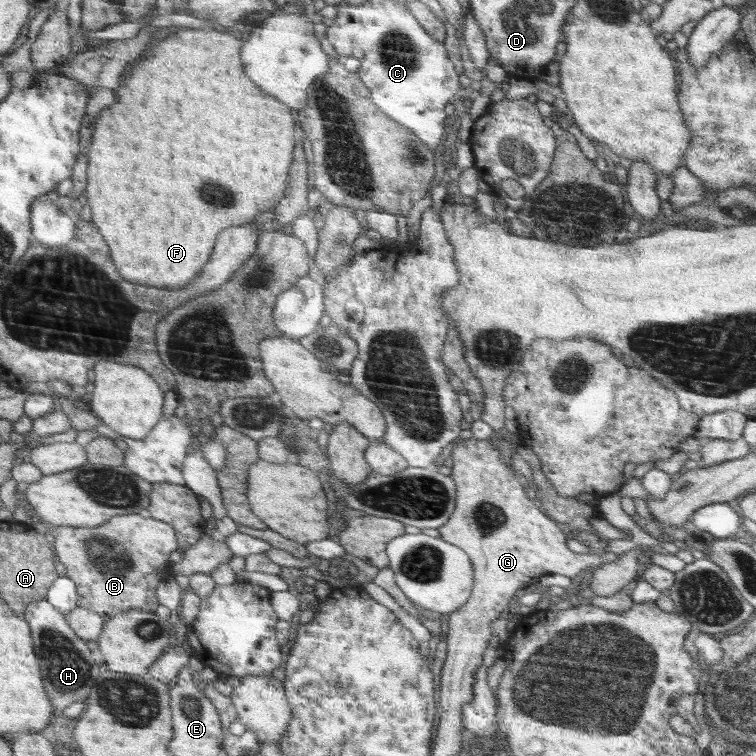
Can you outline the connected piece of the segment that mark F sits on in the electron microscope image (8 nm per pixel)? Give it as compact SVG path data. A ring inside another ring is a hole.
M180 28L176 34L156 42L149 51L147 48L147 57L131 70L127 79L122 81L121 87L117 89L116 103L101 112L98 128L94 132L94 142L89 148L90 186L86 192L94 208L94 222L106 234L108 244L112 244L112 254L120 272L132 282L152 284L155 287L186 287L210 262L218 236L228 226L253 223L259 214L278 206L287 193L286 180L290 180L290 162L294 148L292 110L286 104L278 102L274 96L262 92L262 88L252 82L246 70L242 70L240 48L242 38L234 38L233 30L219 32L214 28Z

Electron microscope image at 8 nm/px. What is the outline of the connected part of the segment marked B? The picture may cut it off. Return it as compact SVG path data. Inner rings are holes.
M138 513L115 516L106 524L97 527L56 527L56 534L56 552L59 552L61 562L67 566L67 575L77 582L80 607L102 615L106 621L133 609L156 613L160 608L157 587L175 576L174 565L167 564L172 554L180 549L175 525L158 520L147 513Z

